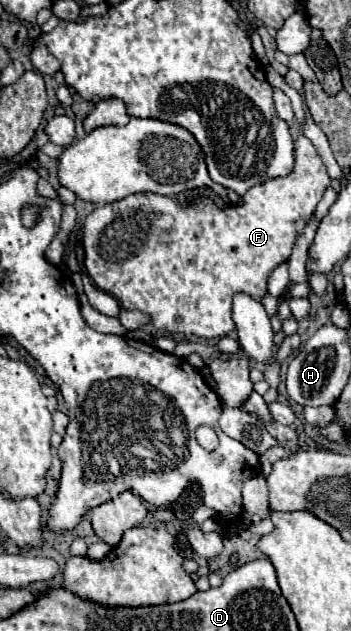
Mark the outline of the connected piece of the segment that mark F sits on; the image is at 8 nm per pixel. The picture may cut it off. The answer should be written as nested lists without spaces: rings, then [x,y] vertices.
[[[265,67],[267,81],[271,87],[283,91],[293,105],[295,111],[295,125],[293,125],[293,139],[295,139],[295,169],[287,177],[269,179],[263,185],[251,187],[239,203],[217,207],[211,197],[197,195],[187,199],[187,203],[157,195],[157,193],[135,193],[121,201],[95,207],[85,219],[85,267],[89,277],[95,285],[113,295],[123,309],[137,309],[149,315],[151,323],[169,333],[183,333],[195,335],[201,339],[217,339],[225,337],[235,329],[231,317],[233,295],[247,293],[253,299],[261,301],[267,293],[267,279],[269,273],[285,263],[293,251],[293,239],[301,233],[301,227],[309,223],[317,203],[321,201],[325,189],[331,185],[331,177],[325,171],[325,165],[313,147],[313,143],[303,135],[305,123],[305,109],[301,95],[291,89],[285,79],[271,67]]]

